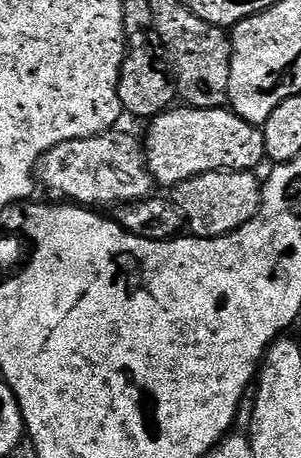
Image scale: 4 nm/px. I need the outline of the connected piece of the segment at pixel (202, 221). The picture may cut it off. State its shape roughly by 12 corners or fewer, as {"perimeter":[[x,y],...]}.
{"perimeter":[[215,170],[171,187],[198,238],[220,238],[260,207],[261,179]]}

